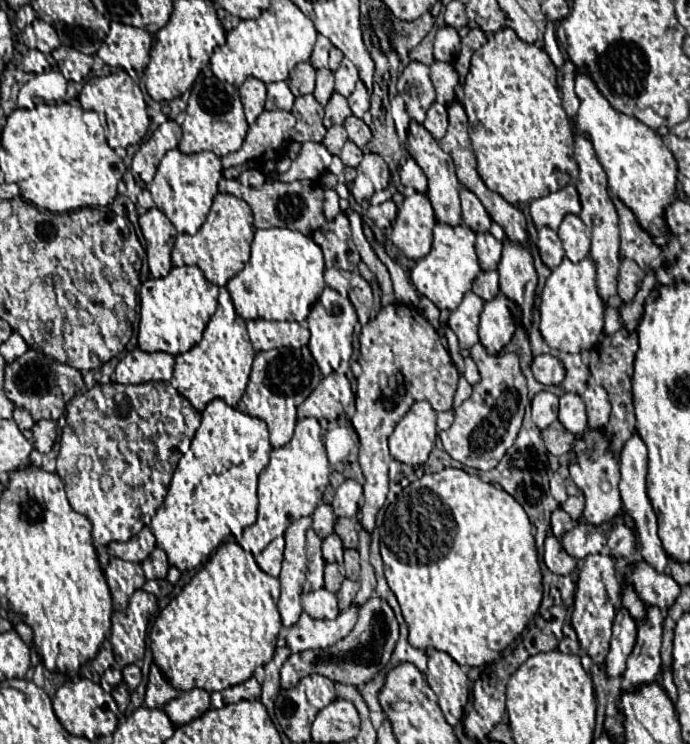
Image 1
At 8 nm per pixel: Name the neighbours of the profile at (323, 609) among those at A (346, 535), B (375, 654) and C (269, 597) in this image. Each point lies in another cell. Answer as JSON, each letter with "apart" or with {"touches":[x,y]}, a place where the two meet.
{"A":"apart","B":"apart","C":"apart"}

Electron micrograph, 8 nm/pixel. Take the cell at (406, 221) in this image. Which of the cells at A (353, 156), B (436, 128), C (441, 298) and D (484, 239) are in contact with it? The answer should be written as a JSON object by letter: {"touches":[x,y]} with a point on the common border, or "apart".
{"A":"apart","B":"apart","C":{"touches":[431,243]},"D":"apart"}

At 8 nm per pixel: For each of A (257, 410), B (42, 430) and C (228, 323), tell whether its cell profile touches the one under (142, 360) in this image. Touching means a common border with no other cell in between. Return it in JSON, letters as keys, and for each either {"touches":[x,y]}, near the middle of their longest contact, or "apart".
{"A":"apart","B":"apart","C":{"touches":[173,368]}}

